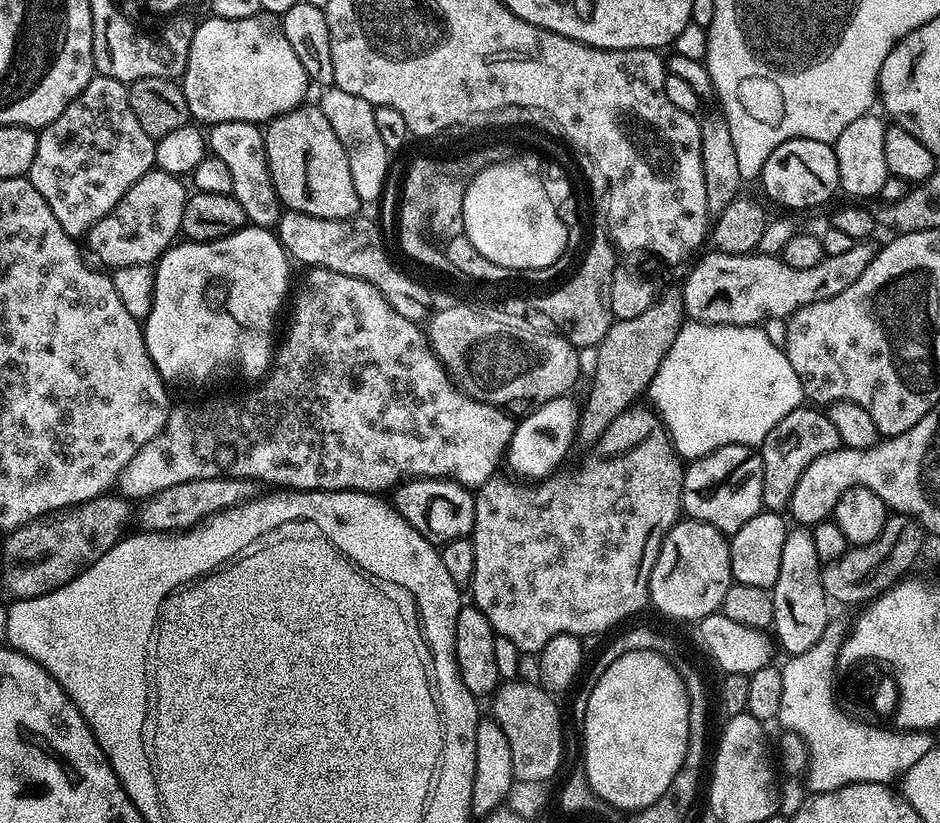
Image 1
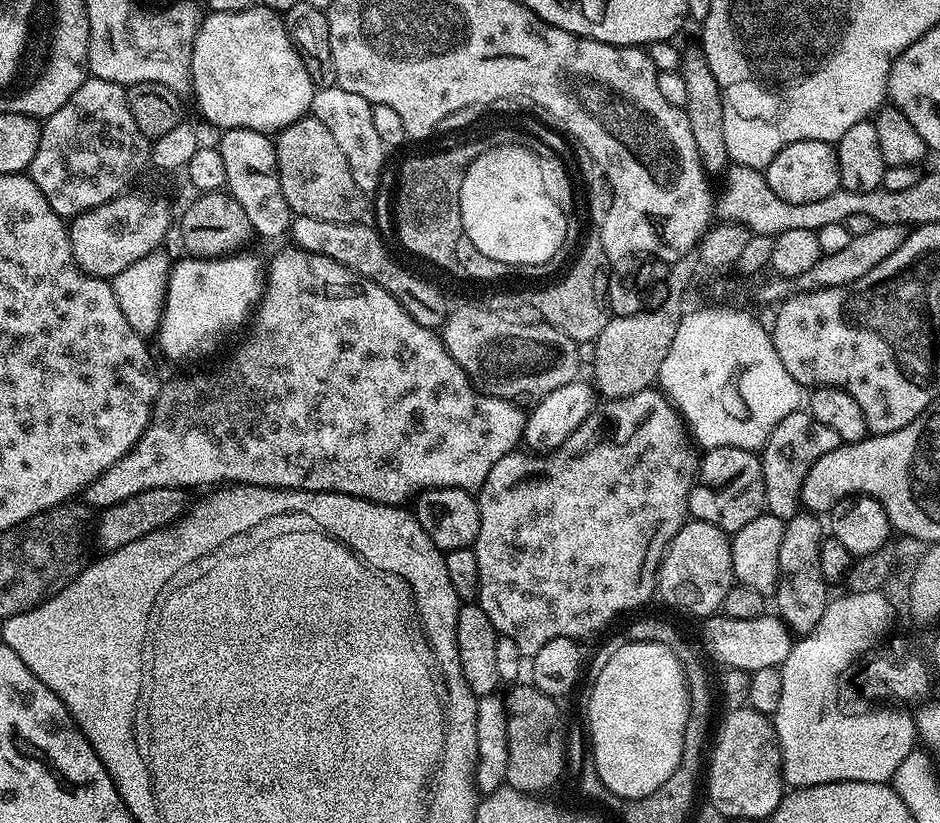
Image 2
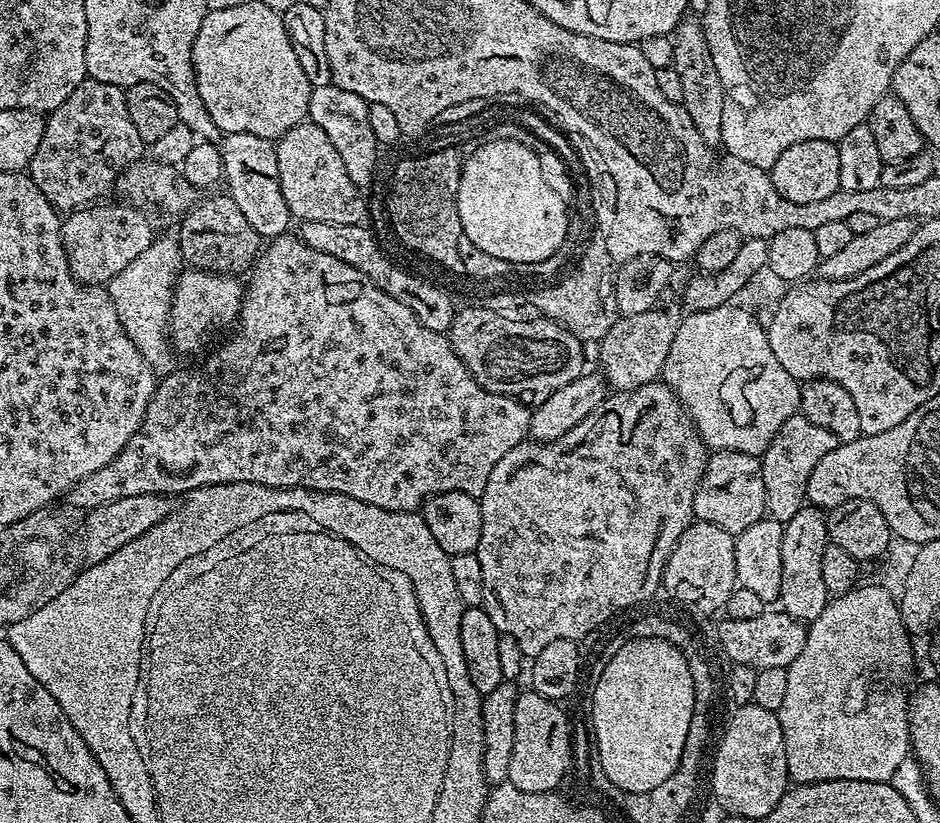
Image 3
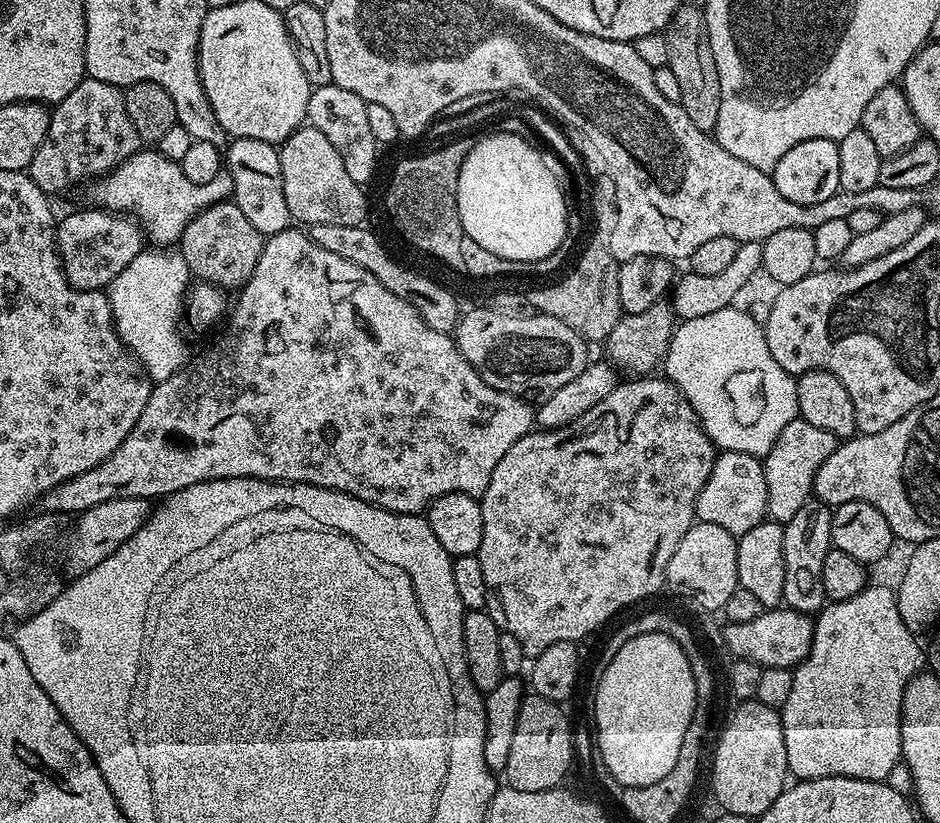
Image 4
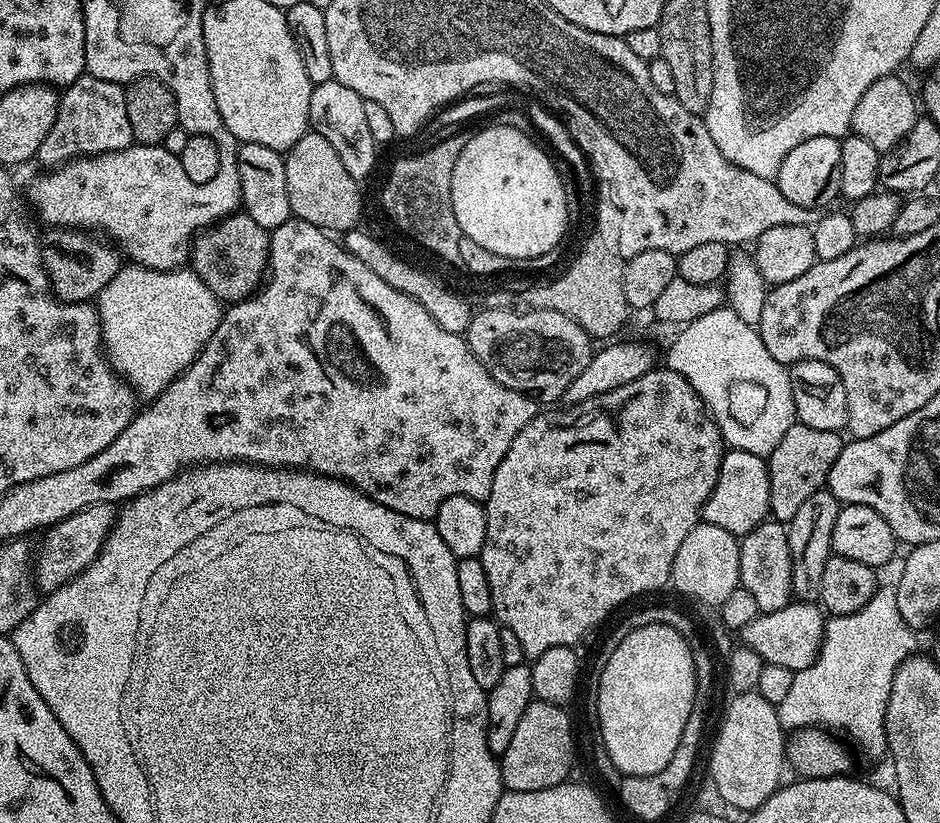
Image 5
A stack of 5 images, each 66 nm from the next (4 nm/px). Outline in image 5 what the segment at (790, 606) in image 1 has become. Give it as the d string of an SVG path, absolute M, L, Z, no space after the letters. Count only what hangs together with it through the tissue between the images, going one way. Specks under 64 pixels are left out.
M821 490L810 494L810 499L798 509L798 514L787 521L788 541L792 555L792 595L800 602L819 601L822 594L822 574L826 574L826 562L834 555L832 550L832 535L834 522L838 522L838 514L842 505L834 494Z

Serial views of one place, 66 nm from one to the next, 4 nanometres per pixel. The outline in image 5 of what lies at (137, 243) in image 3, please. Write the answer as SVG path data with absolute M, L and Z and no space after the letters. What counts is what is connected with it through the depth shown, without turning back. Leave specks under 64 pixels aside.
M52 228L49 233L42 240L42 255L53 294L70 304L82 304L99 297L110 278L120 272L121 253L107 239L78 228Z

